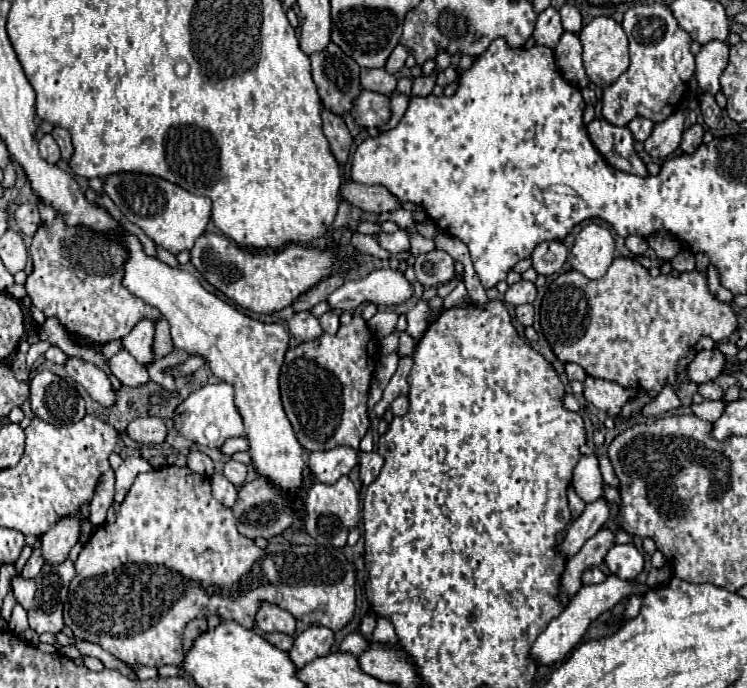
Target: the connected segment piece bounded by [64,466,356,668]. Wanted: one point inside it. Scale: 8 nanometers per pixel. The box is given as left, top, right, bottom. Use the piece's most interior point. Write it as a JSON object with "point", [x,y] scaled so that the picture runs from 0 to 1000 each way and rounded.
{"point":[232,805]}

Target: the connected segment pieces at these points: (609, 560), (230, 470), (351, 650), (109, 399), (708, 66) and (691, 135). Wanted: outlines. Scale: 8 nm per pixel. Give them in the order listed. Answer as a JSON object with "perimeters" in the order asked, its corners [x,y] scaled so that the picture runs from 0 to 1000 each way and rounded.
{"perimeters":[[[[830,791],[819,794],[811,805],[809,817],[814,820],[817,831],[833,843],[851,843],[851,837],[862,826],[859,805],[849,797],[849,791]]],[[[305,669],[303,677],[300,677],[300,692],[303,692],[316,709],[321,709],[321,706],[327,703],[329,686],[332,686],[329,674],[321,674],[321,672],[313,672],[313,669]]],[[[471,919],[471,922],[466,922],[461,930],[458,930],[458,936],[455,936],[455,948],[466,948],[466,951],[474,951],[474,953],[479,953],[485,945],[490,945],[490,936],[493,936],[493,930],[485,924],[485,922],[477,922],[477,919]]],[[[91,520],[91,529],[86,532],[91,547],[107,555],[123,581],[129,581],[137,593],[150,593],[155,587],[155,570],[145,552],[145,547],[129,535],[126,529],[115,529],[104,520]]],[[[953,58],[932,78],[932,116],[940,134],[959,137],[964,131],[964,110],[975,96],[977,67],[964,58]]],[[[929,180],[926,186],[921,186],[921,189],[916,192],[910,218],[913,218],[916,224],[926,224],[926,221],[940,209],[940,195],[942,195],[942,189],[940,189],[940,183],[934,183],[934,180]]]]}

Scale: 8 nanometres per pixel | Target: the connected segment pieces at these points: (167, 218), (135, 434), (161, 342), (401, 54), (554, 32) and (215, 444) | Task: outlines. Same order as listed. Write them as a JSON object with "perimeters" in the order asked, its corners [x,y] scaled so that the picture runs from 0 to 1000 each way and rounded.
{"perimeters":[[[[179,250],[150,253],[139,265],[139,279],[161,302],[163,314],[190,331],[209,358],[217,358],[233,372],[244,363],[254,363],[260,352],[276,337],[284,302],[284,291],[278,285],[260,285],[225,262]]],[[[179,608],[171,619],[171,634],[190,645],[217,645],[222,640],[222,619],[214,608]]],[[[214,462],[209,468],[209,488],[206,488],[206,515],[209,520],[217,520],[228,512],[228,488],[225,488],[225,468],[222,462]]],[[[533,64],[530,70],[527,70],[527,76],[522,78],[522,84],[519,84],[519,90],[517,90],[517,102],[519,105],[525,105],[525,108],[530,108],[538,96],[541,96],[541,87],[544,87],[544,81],[546,81],[546,76],[544,76],[544,70],[538,67],[538,64]]],[[[731,12],[728,17],[720,20],[718,29],[718,44],[715,44],[715,61],[720,67],[736,67],[739,73],[744,70],[744,64],[750,61],[755,41],[750,32],[750,20],[742,12]]],[[[305,555],[276,558],[260,573],[254,573],[238,590],[238,602],[233,605],[233,619],[246,637],[276,651],[295,651],[308,637],[329,637],[324,605],[319,602],[319,593],[313,587],[313,561],[308,561]]]]}

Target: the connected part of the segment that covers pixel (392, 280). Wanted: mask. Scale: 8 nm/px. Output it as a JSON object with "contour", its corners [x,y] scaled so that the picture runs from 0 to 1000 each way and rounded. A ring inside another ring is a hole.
{"contour":[[[525,390],[501,392],[485,407],[463,407],[439,430],[447,451],[474,451],[482,442],[501,439],[503,445],[535,445],[554,427],[552,410]]]}

